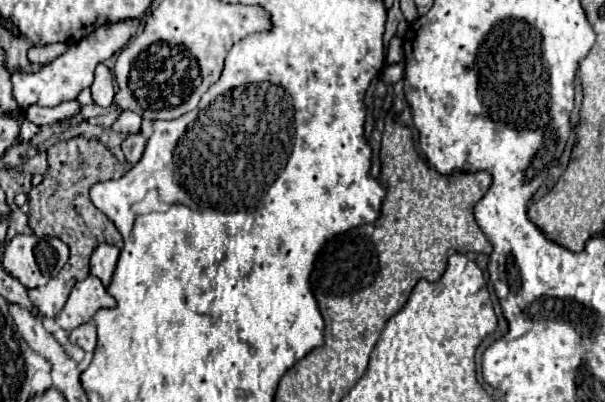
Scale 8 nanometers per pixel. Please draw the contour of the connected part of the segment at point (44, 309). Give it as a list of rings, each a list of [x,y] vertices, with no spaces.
[[[88,138],[62,140],[52,144],[46,152],[48,152],[48,172],[44,174],[42,184],[32,188],[30,192],[30,214],[28,214],[30,226],[34,234],[50,234],[66,242],[70,248],[70,260],[66,268],[62,268],[62,272],[56,278],[52,278],[48,284],[32,290],[28,288],[28,296],[32,306],[38,310],[40,318],[56,318],[64,308],[72,286],[88,276],[90,272],[88,260],[94,248],[100,242],[122,244],[122,236],[118,228],[106,214],[102,214],[90,202],[88,192],[100,180],[120,178],[124,174],[124,168],[114,158],[114,154],[98,140],[88,140]]]

